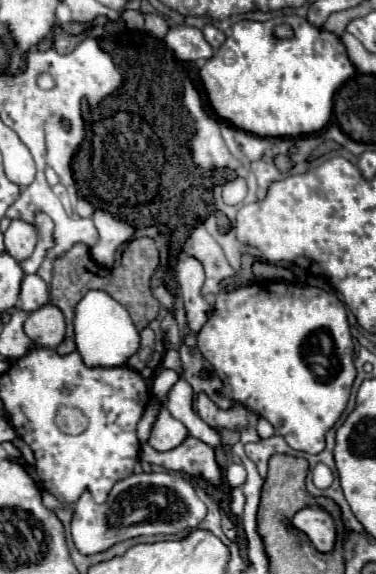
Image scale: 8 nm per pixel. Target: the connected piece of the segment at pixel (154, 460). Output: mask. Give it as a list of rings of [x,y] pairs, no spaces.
[[[187,436],[185,442],[165,454],[157,454],[157,456],[141,456],[141,460],[149,462],[149,464],[159,464],[167,470],[175,470],[175,472],[185,472],[191,476],[201,476],[209,482],[219,482],[221,480],[221,470],[215,462],[215,452],[211,446],[207,446],[205,442]]]

